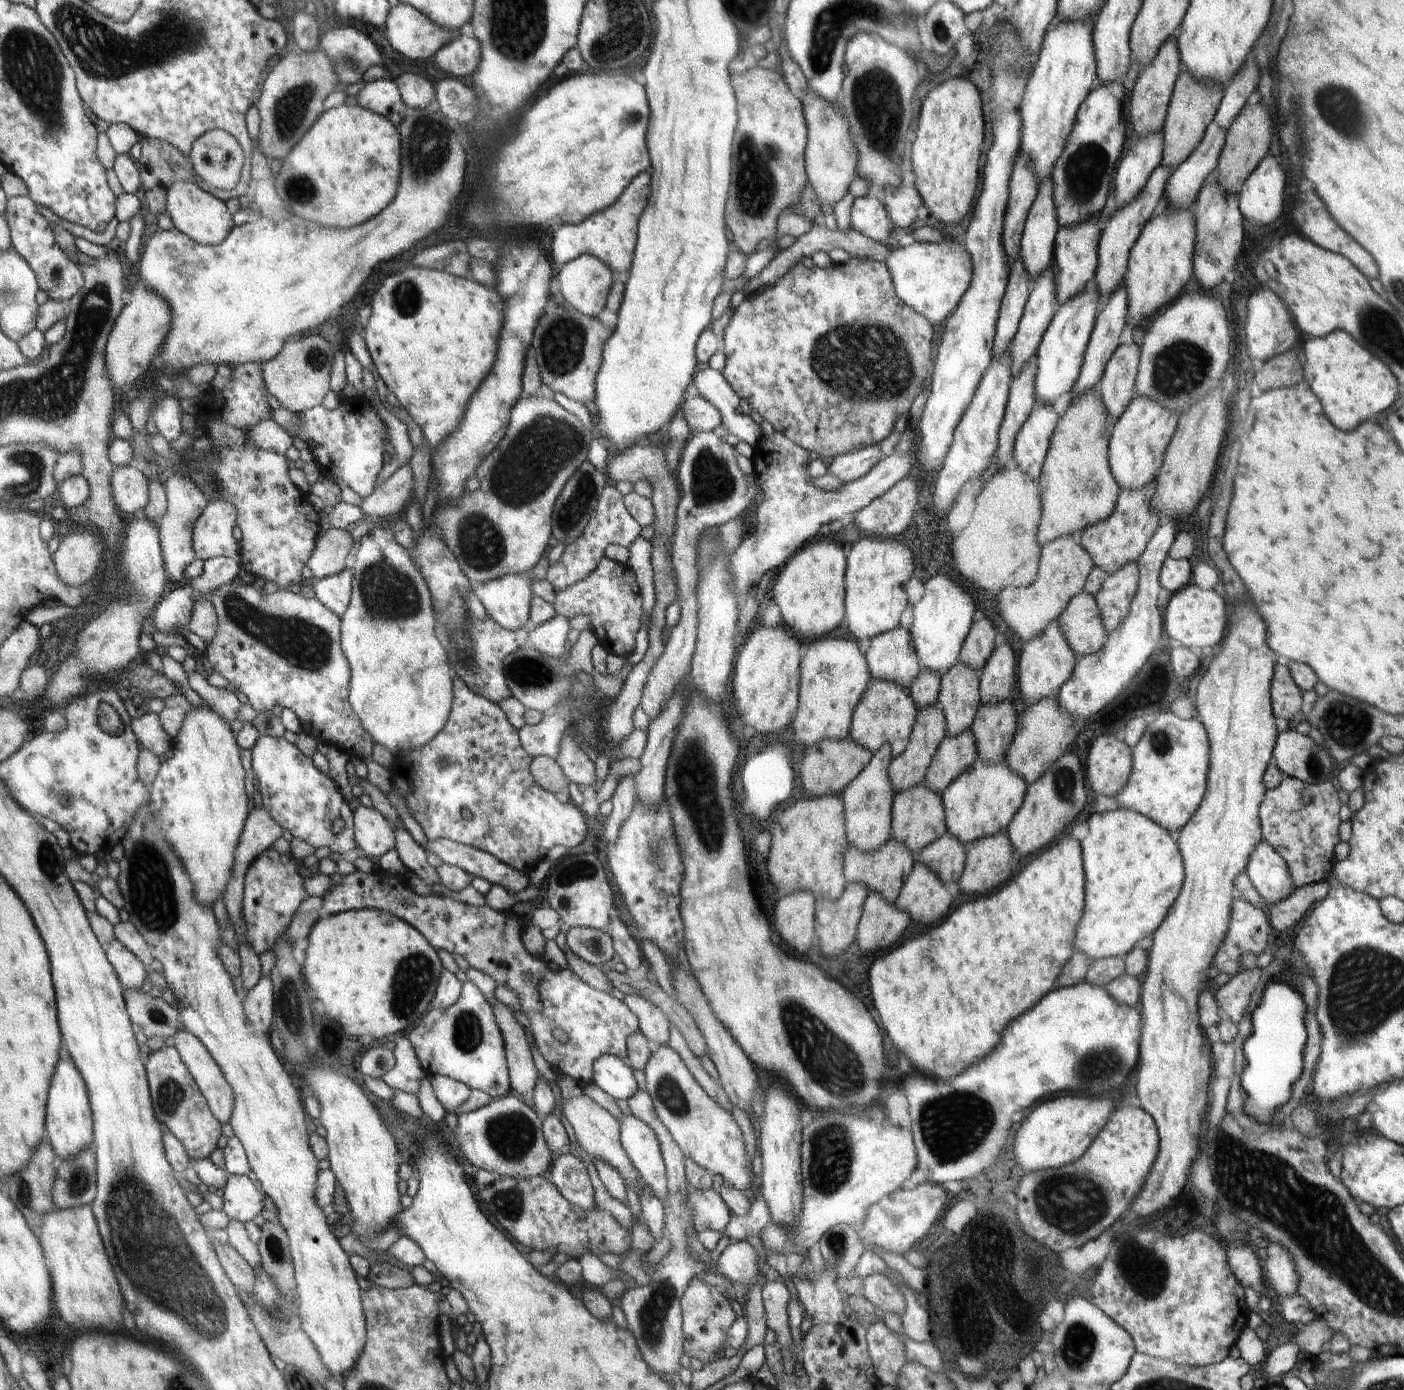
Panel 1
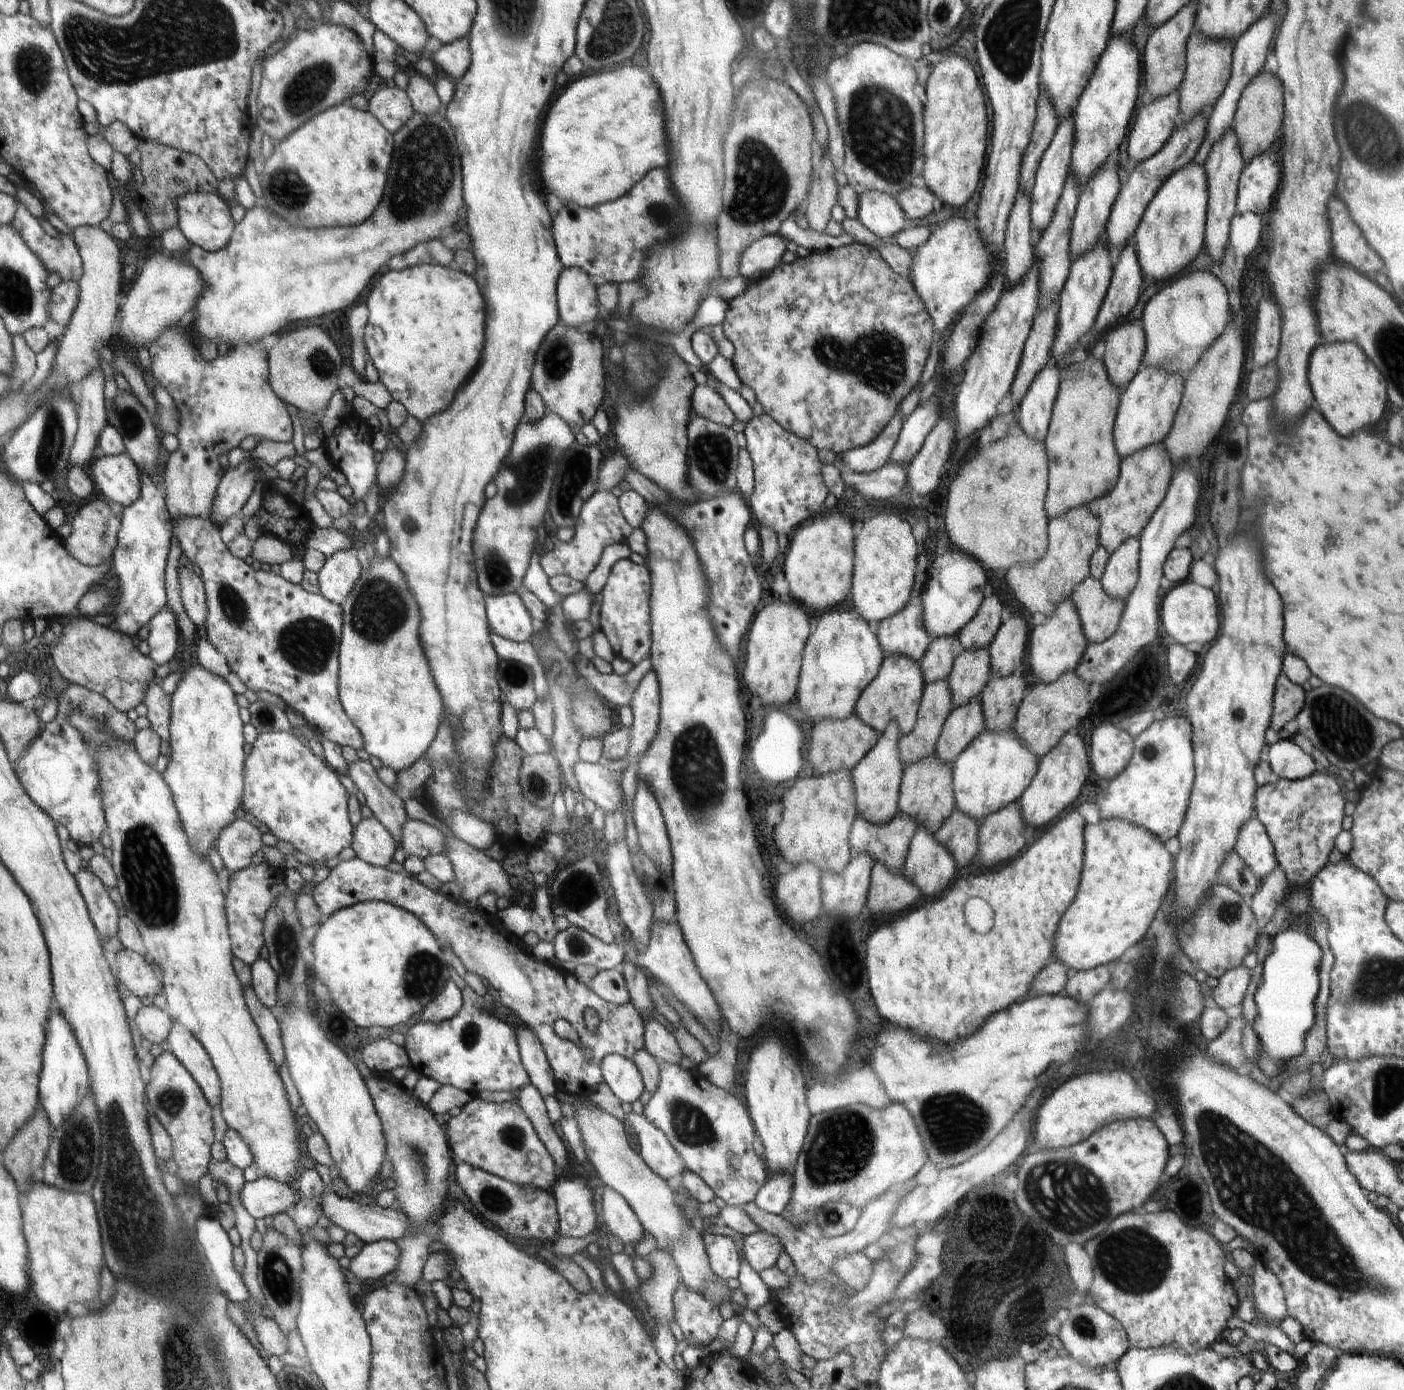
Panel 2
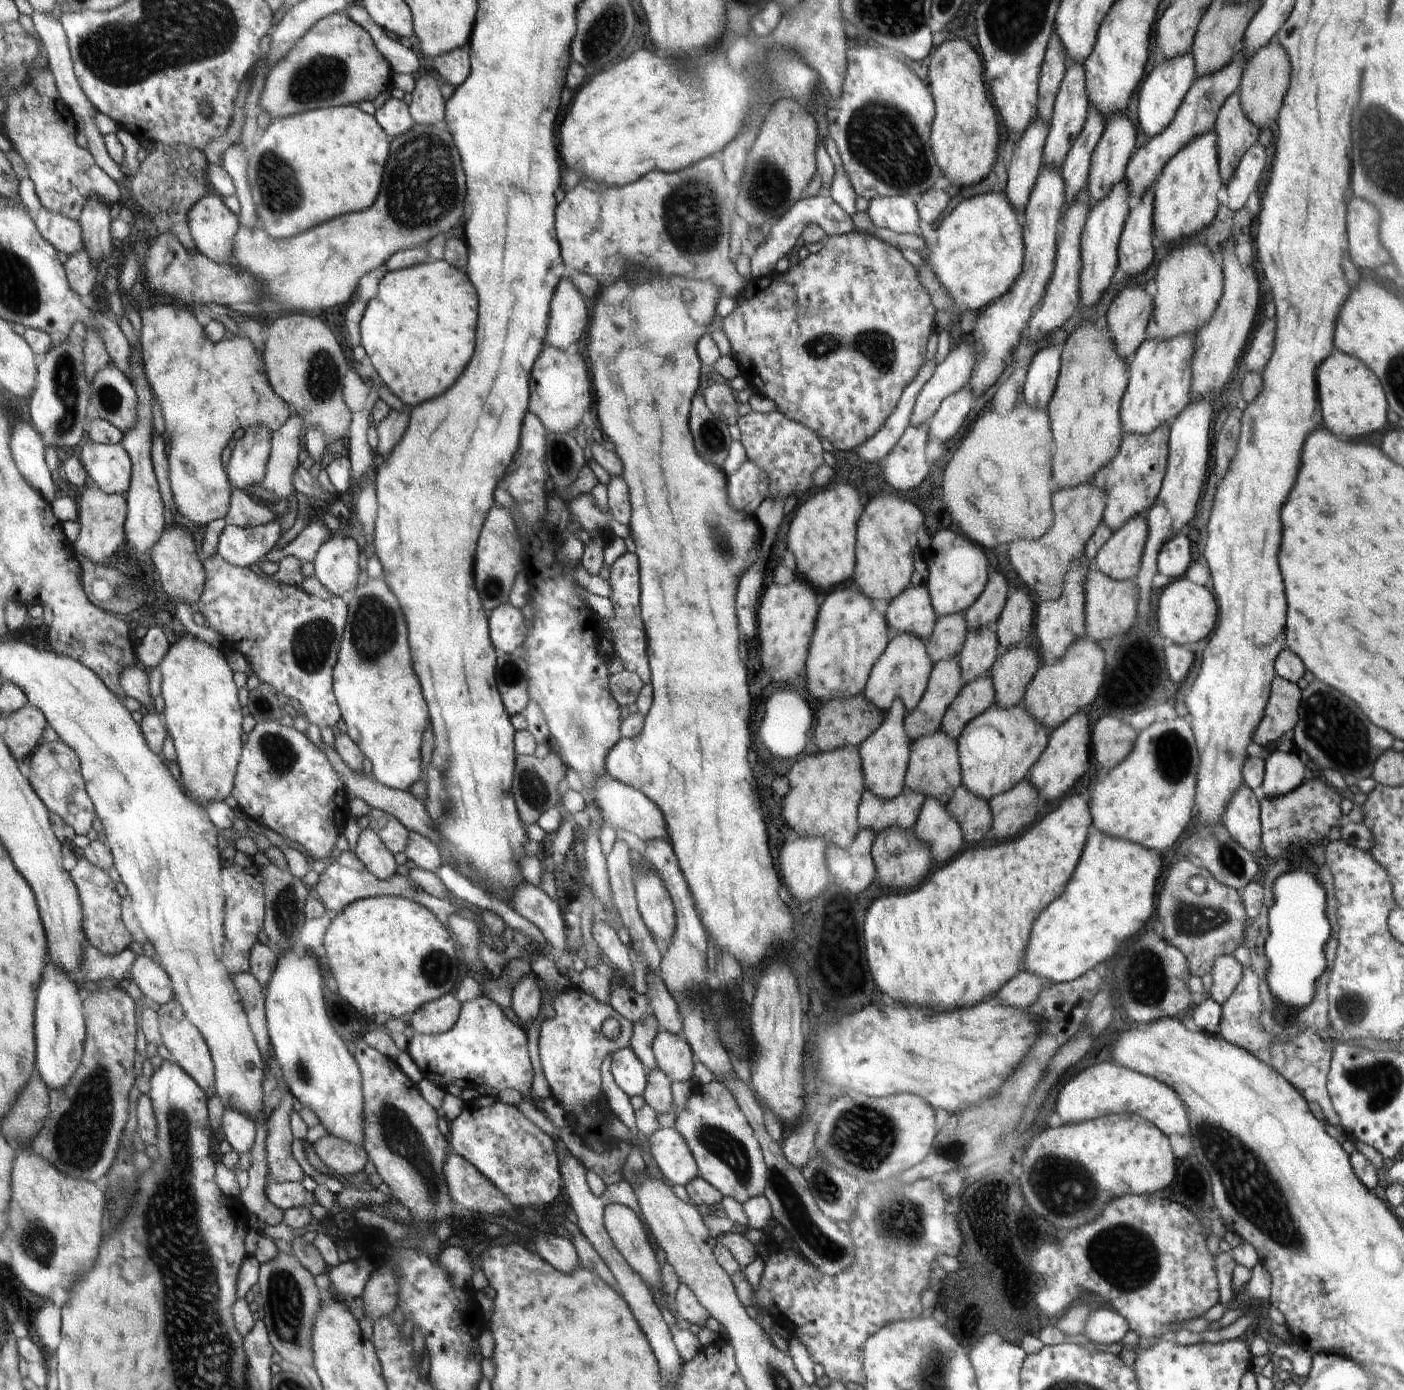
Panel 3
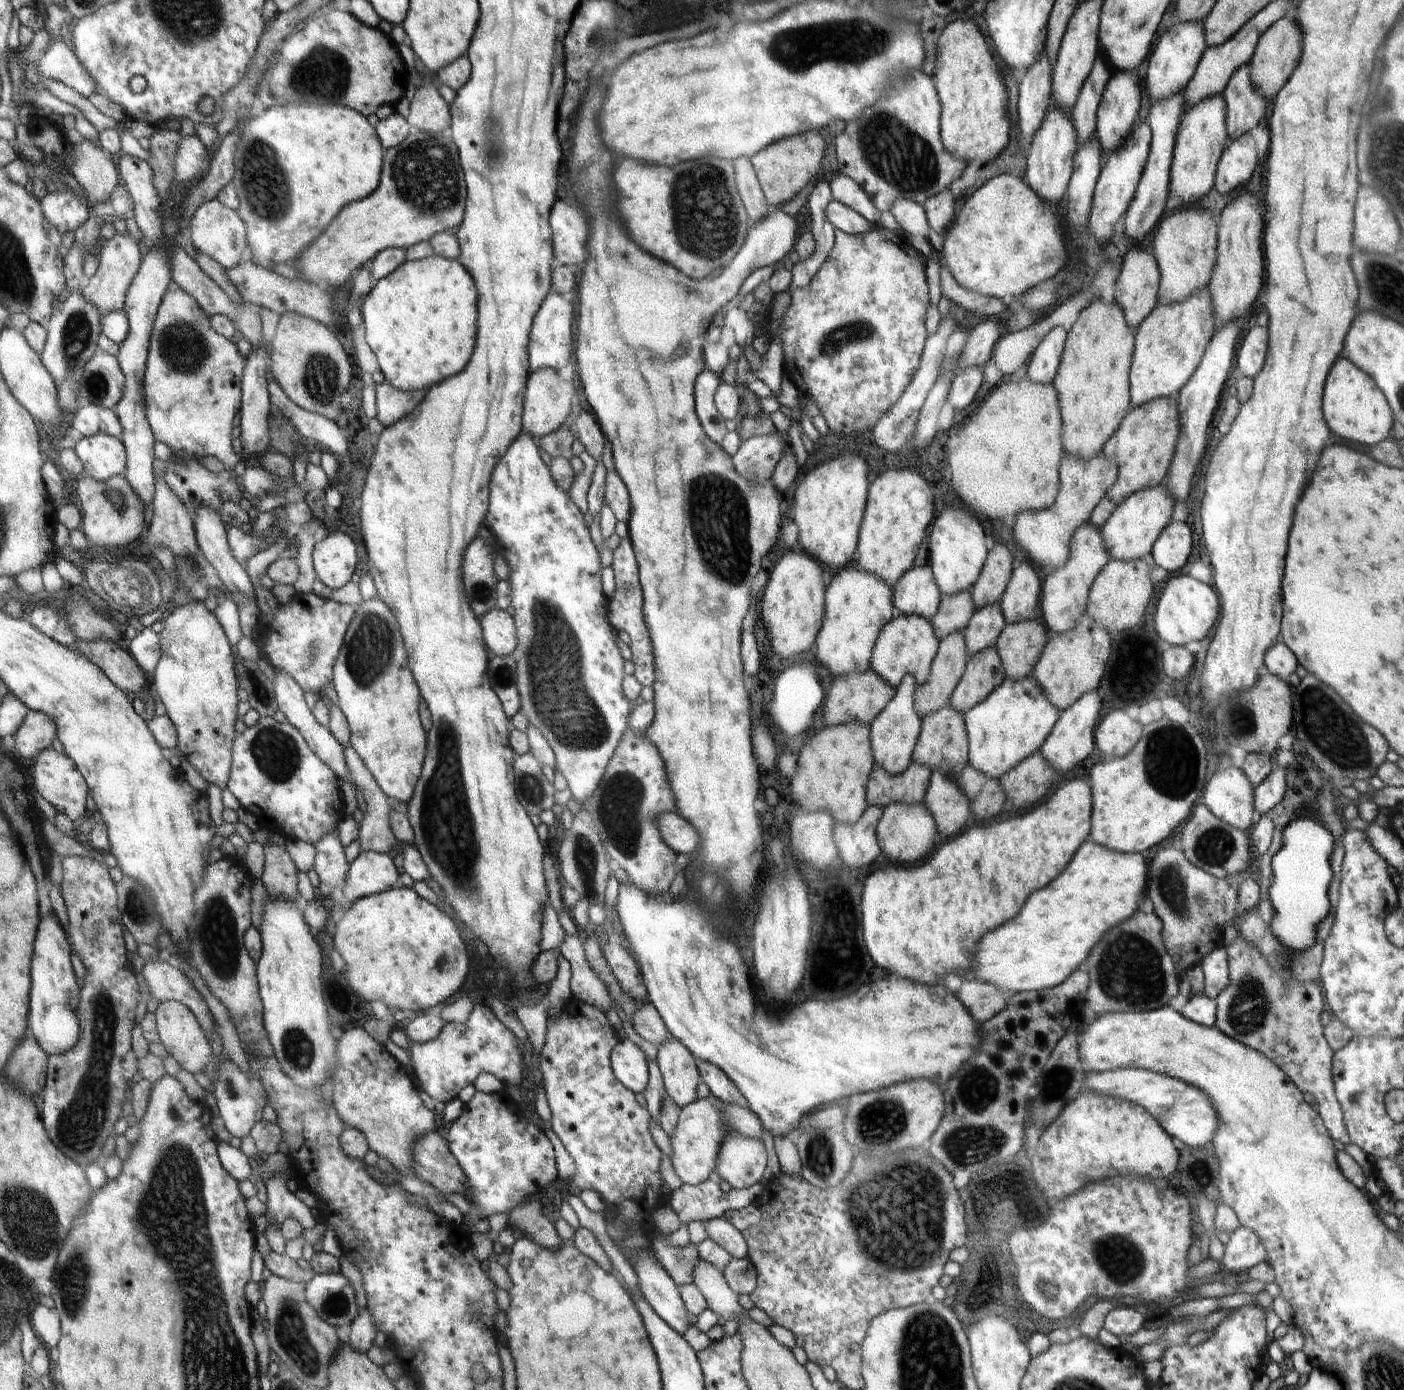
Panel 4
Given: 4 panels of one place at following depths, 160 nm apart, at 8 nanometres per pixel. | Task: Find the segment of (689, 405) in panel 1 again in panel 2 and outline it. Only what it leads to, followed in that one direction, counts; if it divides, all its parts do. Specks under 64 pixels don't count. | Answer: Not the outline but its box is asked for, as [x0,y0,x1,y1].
[692,385,736,428]

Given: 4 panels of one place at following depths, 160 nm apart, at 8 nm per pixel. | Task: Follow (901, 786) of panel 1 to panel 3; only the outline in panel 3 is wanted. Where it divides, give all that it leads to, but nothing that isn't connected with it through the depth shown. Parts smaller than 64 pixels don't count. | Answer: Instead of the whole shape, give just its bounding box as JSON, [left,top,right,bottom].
[905,658,963,744]

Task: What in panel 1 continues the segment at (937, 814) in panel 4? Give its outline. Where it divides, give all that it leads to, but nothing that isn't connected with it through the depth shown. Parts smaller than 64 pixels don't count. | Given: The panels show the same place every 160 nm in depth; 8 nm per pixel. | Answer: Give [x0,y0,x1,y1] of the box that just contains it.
[893,863,952,924]

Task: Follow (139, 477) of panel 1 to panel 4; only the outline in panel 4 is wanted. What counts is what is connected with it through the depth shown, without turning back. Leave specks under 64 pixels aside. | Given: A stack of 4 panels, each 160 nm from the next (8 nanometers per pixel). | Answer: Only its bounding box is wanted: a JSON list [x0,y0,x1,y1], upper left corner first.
[72,434,128,482]

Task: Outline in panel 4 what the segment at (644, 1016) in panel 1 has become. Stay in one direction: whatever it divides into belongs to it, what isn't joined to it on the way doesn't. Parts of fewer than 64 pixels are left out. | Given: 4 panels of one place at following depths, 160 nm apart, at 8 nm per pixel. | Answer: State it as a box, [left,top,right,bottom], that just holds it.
[655,1038,701,1108]

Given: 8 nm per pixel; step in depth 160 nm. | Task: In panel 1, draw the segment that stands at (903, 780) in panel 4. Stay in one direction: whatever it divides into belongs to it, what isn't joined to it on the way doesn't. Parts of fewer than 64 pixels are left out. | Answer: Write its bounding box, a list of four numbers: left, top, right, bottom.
[844,837,915,904]

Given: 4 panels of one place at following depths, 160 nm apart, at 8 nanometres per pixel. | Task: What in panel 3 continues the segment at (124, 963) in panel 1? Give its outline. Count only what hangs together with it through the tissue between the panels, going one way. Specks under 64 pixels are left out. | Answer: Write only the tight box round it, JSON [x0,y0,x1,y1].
[130,955,174,1004]

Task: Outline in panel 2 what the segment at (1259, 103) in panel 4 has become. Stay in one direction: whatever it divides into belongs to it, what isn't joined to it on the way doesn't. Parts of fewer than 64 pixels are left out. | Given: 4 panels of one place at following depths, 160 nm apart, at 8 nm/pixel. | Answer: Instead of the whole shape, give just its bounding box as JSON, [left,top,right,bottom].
[1203,128,1246,260]

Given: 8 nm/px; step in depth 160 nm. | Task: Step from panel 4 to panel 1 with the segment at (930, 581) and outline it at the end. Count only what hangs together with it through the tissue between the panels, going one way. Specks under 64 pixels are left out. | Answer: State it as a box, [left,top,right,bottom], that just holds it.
[866,622,922,689]

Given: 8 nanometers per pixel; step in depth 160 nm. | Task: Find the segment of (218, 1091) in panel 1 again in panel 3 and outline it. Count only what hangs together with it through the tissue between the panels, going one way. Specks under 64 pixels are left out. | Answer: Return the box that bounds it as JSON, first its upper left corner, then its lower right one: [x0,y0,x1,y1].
[157,999,216,1091]

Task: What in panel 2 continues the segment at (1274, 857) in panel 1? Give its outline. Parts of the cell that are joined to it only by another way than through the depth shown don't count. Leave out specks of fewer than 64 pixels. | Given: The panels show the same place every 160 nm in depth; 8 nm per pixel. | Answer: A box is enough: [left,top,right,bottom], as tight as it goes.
[1234,816,1278,883]

